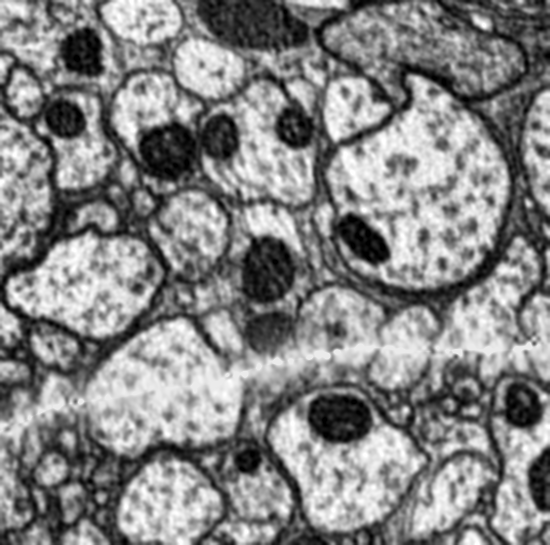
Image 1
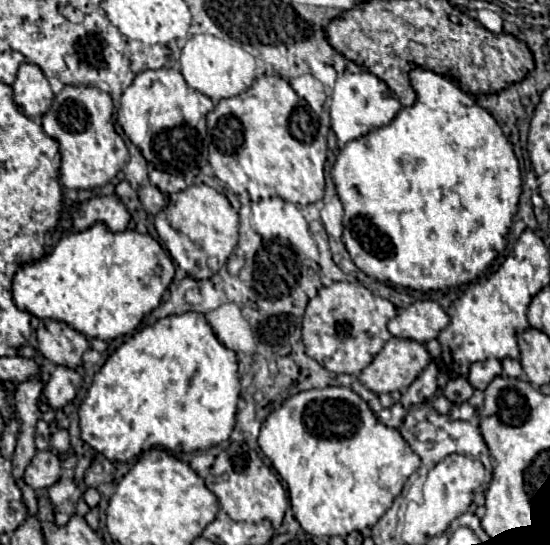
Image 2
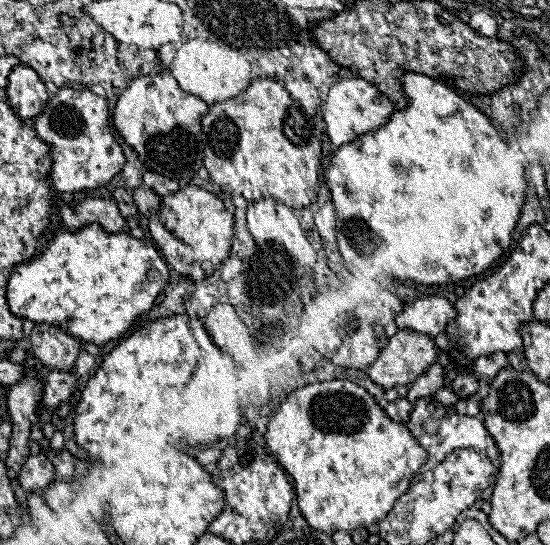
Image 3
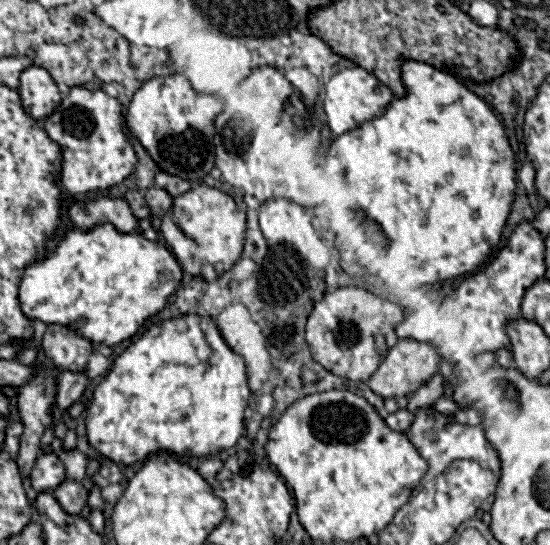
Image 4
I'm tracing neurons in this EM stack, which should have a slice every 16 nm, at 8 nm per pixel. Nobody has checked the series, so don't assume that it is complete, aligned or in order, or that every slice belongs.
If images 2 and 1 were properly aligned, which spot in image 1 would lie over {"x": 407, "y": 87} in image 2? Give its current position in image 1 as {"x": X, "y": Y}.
{"x": 399, "y": 89}

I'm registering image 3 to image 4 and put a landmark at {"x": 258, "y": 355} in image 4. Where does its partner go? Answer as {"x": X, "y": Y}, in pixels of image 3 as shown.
{"x": 249, "y": 357}

